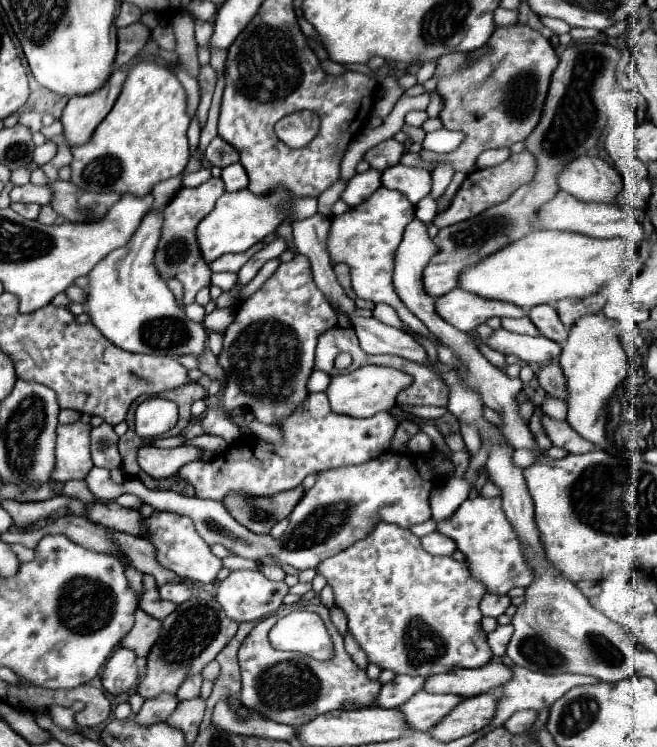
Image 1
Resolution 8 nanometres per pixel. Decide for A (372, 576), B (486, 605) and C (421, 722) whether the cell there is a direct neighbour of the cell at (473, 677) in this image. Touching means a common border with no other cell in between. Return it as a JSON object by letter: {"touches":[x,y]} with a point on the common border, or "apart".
{"A":{"touches":[470,668]},"B":"apart","C":{"touches":[444,693]}}

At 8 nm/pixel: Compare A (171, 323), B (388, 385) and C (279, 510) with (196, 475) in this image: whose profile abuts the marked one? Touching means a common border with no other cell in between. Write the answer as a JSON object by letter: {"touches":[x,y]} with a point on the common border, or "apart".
{"A":"apart","B":{"touches":[350,415]},"C":{"touches":[263,496]}}

